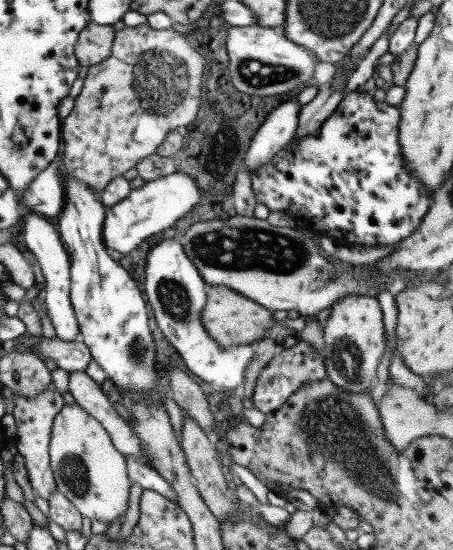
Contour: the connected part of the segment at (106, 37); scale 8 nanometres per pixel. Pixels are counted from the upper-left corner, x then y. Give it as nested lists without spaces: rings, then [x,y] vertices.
[[[89,21],[79,32],[73,45],[73,54],[81,66],[99,64],[109,56],[115,30],[112,25]]]

